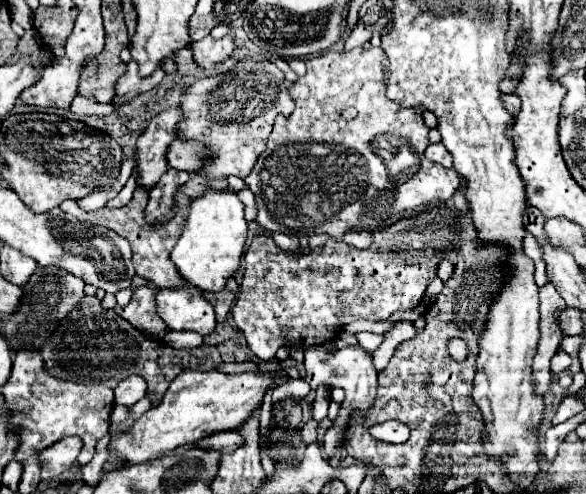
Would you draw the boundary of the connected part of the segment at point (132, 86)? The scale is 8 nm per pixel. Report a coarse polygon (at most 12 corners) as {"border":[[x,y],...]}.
{"border":[[130,60],[116,84],[116,98],[126,102],[158,86],[166,76],[156,68],[150,76],[138,74],[138,62]]}

